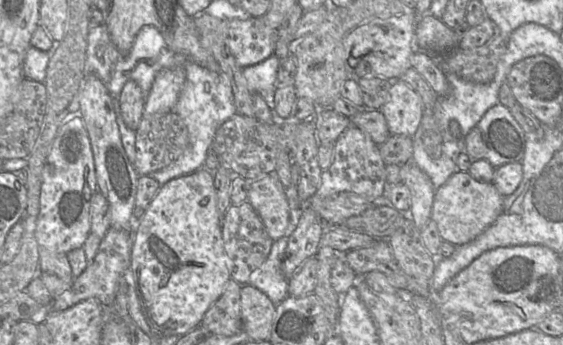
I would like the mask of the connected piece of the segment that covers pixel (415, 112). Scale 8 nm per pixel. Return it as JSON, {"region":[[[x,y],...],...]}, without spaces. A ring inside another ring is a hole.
{"region":[[[402,80],[393,81],[388,101],[380,111],[384,114],[391,135],[413,137],[423,116],[419,94]]]}

